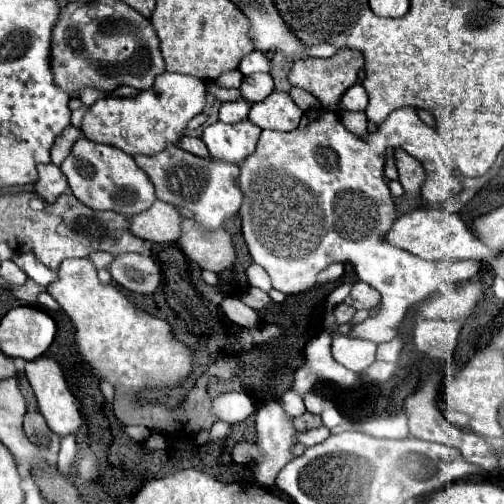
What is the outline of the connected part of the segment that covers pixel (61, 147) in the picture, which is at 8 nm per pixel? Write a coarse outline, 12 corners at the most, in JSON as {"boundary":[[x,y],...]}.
{"boundary":[[65,135],[51,147],[51,163],[61,165],[69,155],[71,139]]}

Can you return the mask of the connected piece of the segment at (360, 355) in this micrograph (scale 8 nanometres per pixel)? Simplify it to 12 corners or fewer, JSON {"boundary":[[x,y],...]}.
{"boundary":[[333,335],[331,353],[361,373],[375,361],[369,341]]}

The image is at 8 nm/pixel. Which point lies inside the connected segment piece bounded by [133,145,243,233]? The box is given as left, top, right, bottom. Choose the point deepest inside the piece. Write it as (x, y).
(208, 187)

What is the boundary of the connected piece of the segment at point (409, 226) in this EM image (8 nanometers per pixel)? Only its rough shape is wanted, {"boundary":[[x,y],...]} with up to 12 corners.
{"boundary":[[445,209],[401,215],[389,241],[421,259],[495,255]]}

